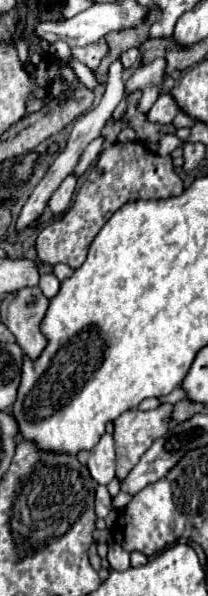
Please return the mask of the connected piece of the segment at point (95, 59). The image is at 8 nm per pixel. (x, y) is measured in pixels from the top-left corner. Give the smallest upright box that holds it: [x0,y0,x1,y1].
[73,40,107,70]

